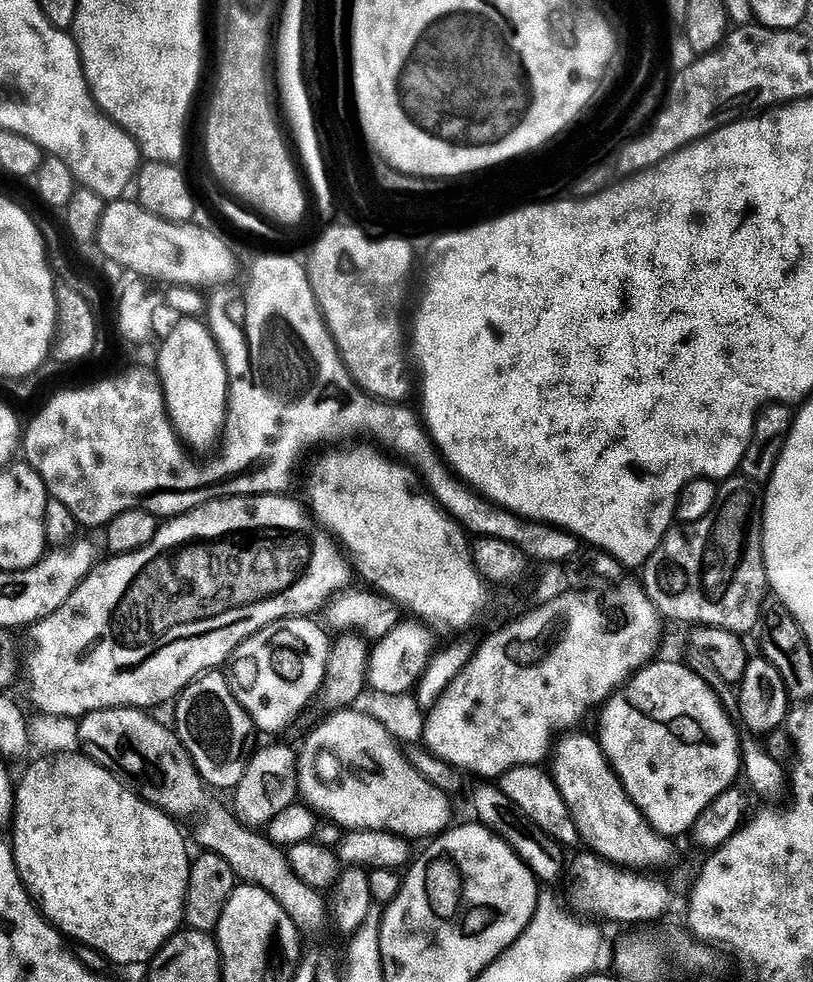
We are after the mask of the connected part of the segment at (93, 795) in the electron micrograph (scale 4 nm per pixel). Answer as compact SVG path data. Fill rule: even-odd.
M69 754L55 758L36 758L28 768L28 773L15 785L16 810L10 825L10 843L12 855L16 857L16 869L22 878L28 895L36 902L36 907L43 912L49 924L53 924L61 936L77 945L84 945L100 951L108 961L116 964L147 965L152 957L160 951L171 936L181 931L184 924L184 907L186 906L186 890L190 882L190 870L193 857L188 856L188 844L180 833L181 825L173 817L149 803L143 795L137 794L117 773L95 764L83 754Z

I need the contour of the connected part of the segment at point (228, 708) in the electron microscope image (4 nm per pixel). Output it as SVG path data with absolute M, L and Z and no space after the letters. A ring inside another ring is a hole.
M220 670L205 672L180 693L174 707L176 707L176 724L174 723L176 737L180 739L180 745L184 747L186 754L190 754L205 785L212 790L221 788L222 791L231 793L238 786L238 782L242 782L242 774L246 774L246 766L250 759L248 743L252 740L252 732L257 731L257 726L248 717L248 711L232 695L229 677Z

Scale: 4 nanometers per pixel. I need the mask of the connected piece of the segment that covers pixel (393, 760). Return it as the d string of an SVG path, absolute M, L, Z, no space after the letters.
M336 710L333 711L331 715L332 717L330 717L329 720L322 721L321 724L305 738L304 749L302 747L299 749L299 760L296 765L299 799L303 801L317 817L323 818L323 816L325 816L326 819L333 820L336 824L341 824L344 830L368 829L370 831L389 832L391 835L401 836L412 842L415 842L414 840L418 839L419 836L435 838L453 823L453 801L445 796L444 793L439 792L434 785L413 766L406 752L404 756L403 751L405 751L405 749L387 732L384 726L380 725L372 716L368 716L366 713L359 710Z

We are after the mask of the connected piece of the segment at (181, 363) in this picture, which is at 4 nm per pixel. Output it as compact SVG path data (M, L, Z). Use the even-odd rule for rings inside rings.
M196 318L181 319L174 332L159 345L158 375L164 390L164 402L168 406L168 415L172 417L172 427L189 449L208 448L212 443L215 445L221 439L229 413L228 374L223 354L209 329L201 321L200 325L198 320Z

